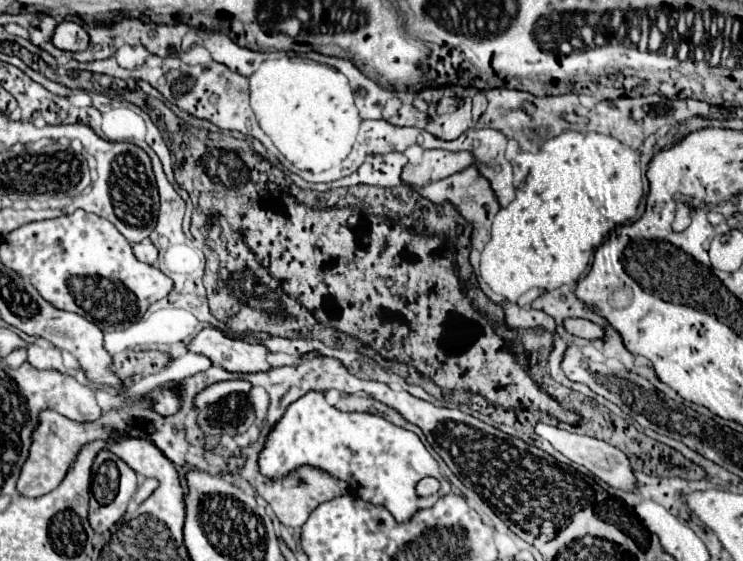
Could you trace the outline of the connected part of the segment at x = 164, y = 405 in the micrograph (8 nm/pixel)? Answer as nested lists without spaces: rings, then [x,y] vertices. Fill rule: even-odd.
[[[156,387],[148,391],[144,397],[152,399],[152,411],[156,411],[162,417],[170,417],[178,413],[180,409],[180,391],[178,389],[166,389],[166,387]]]

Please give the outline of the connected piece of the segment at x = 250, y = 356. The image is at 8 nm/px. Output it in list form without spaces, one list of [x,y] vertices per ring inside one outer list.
[[[214,327],[202,329],[188,343],[188,351],[206,355],[214,365],[220,365],[232,373],[270,369],[270,365],[266,363],[266,355],[268,355],[266,347],[242,341],[242,339],[232,339]]]

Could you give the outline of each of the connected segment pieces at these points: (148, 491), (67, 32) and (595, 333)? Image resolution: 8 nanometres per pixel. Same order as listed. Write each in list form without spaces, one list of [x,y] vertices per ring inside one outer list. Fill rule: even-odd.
[[[144,479],[144,483],[136,491],[136,503],[142,503],[144,499],[148,499],[154,493],[156,487],[158,487],[158,481],[156,479]]]
[[[64,21],[58,25],[58,31],[54,31],[52,43],[64,51],[84,51],[90,43],[90,37],[82,25]]]
[[[566,319],[564,323],[564,329],[576,337],[582,337],[582,339],[604,339],[604,329],[596,323],[590,323],[586,319]]]

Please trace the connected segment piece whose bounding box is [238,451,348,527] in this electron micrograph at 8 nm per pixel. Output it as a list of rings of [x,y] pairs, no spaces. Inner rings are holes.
[[[254,451],[250,453],[238,453],[244,455],[246,461],[240,469],[240,475],[252,485],[256,487],[256,493],[262,495],[266,499],[266,503],[272,507],[272,511],[276,513],[276,517],[280,519],[282,525],[286,527],[302,527],[302,523],[306,523],[308,515],[324,501],[330,501],[334,497],[346,495],[348,487],[346,483],[342,483],[340,479],[330,479],[330,475],[326,475],[324,471],[314,471],[314,467],[298,467],[298,471],[292,471],[290,475],[286,475],[286,479],[266,479],[264,475],[258,475],[258,467],[256,467],[256,457]]]

